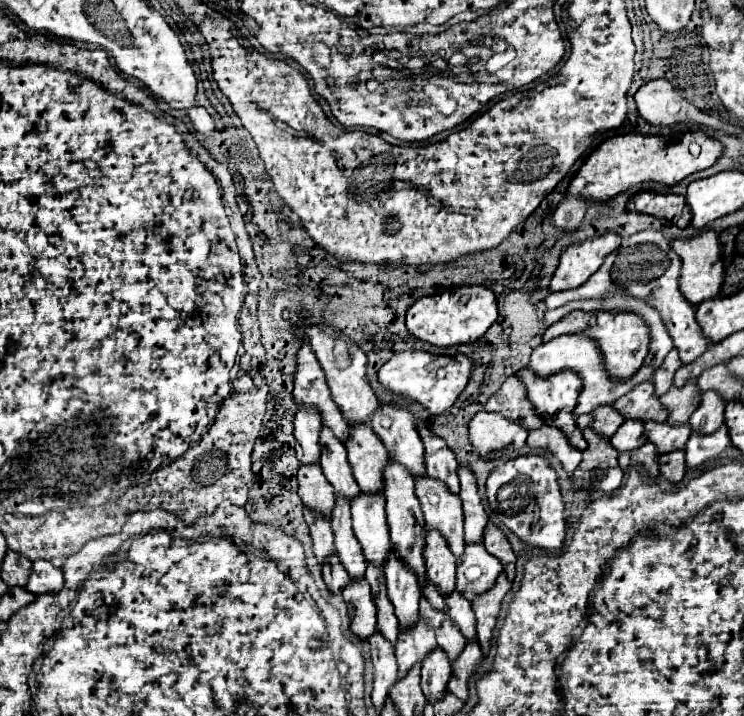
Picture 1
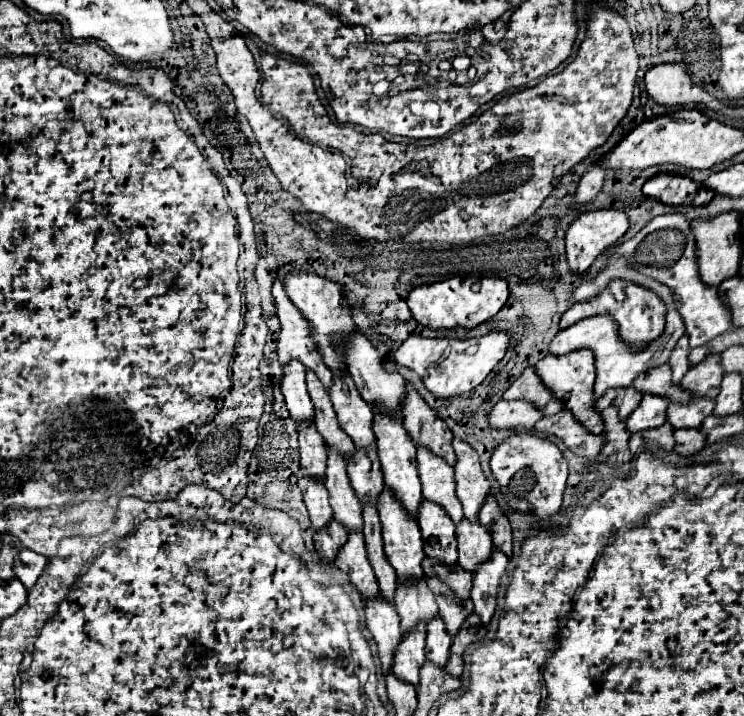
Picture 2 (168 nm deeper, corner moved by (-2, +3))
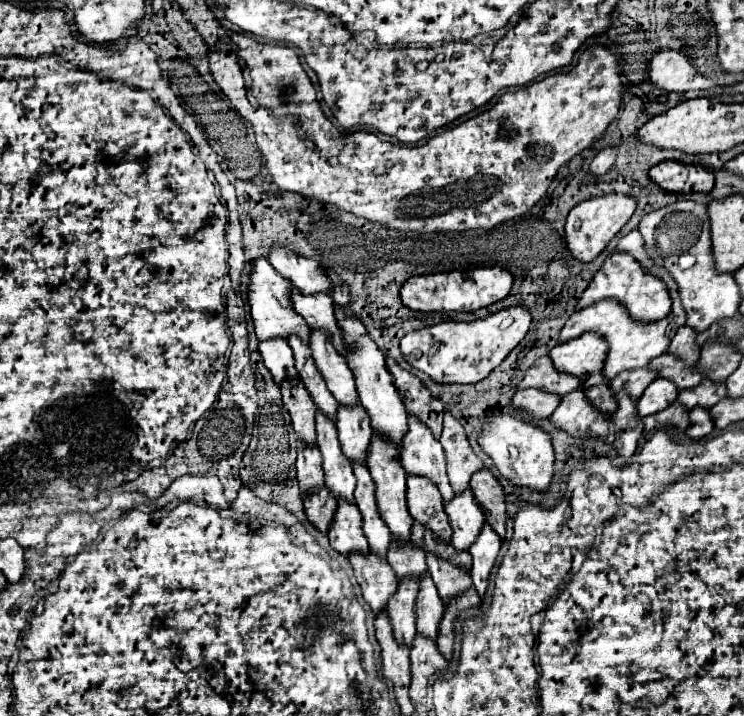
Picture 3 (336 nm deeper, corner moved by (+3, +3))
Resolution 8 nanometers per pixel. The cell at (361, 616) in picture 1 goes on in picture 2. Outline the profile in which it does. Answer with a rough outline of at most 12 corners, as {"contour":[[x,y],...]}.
{"contour":[[349,531],[335,565],[365,599],[379,593],[361,531]]}

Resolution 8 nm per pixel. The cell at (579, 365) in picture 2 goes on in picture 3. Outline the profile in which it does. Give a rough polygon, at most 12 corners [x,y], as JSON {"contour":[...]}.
{"contour":[[584,333],[548,353],[560,373],[582,381],[594,409],[616,411],[616,399],[602,377],[608,345]]}

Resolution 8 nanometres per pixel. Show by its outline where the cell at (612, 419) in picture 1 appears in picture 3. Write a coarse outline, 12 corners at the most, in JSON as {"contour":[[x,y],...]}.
{"contour":[[646,369],[624,371],[610,381],[612,393],[626,391],[640,399],[644,389],[656,379]]}

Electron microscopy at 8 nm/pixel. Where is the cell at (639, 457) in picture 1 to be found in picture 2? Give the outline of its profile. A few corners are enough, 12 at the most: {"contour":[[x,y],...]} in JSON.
{"contour":[[669,421],[645,431],[645,441],[665,451],[675,447],[673,427]]}

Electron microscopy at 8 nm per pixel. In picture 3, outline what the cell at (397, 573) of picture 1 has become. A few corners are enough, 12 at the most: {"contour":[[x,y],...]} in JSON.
{"contour":[[370,447],[368,471],[392,539],[408,543],[406,473],[394,447]]}

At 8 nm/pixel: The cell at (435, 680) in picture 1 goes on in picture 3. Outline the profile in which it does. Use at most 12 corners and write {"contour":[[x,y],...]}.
{"contour":[[426,573],[416,599],[418,635],[436,641],[444,605]]}

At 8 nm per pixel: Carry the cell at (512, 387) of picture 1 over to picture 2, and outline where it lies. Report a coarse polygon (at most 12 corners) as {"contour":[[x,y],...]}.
{"contour":[[527,367],[503,393],[503,399],[525,399],[545,415],[563,409],[543,385],[537,371]]}

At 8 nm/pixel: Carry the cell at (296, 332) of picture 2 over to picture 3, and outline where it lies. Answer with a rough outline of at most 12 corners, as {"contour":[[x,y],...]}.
{"contour":[[266,257],[254,263],[248,289],[260,341],[296,335],[310,327],[292,307],[292,283]]}

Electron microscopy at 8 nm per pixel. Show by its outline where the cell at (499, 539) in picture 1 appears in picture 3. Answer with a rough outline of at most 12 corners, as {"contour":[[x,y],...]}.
{"contour":[[488,469],[470,479],[486,523],[504,539],[506,503]]}

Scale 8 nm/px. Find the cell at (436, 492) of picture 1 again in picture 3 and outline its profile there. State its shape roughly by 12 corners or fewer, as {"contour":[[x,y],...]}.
{"contour":[[414,417],[402,441],[408,475],[434,481],[454,499],[442,445]]}

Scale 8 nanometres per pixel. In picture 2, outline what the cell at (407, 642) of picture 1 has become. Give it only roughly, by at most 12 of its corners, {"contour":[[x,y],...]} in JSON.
{"contour":[[397,583],[401,631],[437,615],[435,595],[423,583]]}

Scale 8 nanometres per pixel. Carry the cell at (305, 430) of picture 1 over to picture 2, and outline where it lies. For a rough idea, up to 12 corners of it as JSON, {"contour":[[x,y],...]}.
{"contour":[[283,365],[281,393],[295,421],[313,419],[305,367]]}

